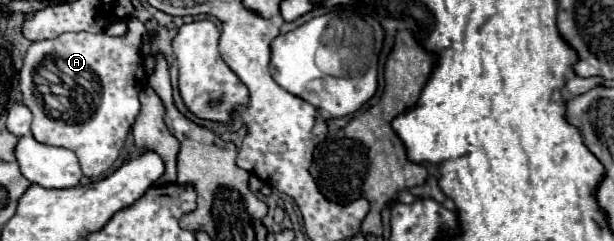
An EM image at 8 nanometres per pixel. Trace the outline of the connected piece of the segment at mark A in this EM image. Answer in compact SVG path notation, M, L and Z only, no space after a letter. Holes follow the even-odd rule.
M133 17L129 19L129 33L123 37L89 35L85 31L63 33L57 39L49 39L45 43L31 43L25 55L25 63L21 69L21 91L23 91L23 103L27 103L29 109L33 111L33 123L31 123L33 137L41 143L71 149L81 163L83 175L87 177L97 177L115 163L125 143L125 137L137 113L140 112L139 77L145 77L143 55L139 51L143 33L145 33L143 23L137 17ZM41 85L49 87L51 101L57 101L57 105L45 103L43 93L37 93L37 87ZM49 113L61 113L61 117L55 119Z

